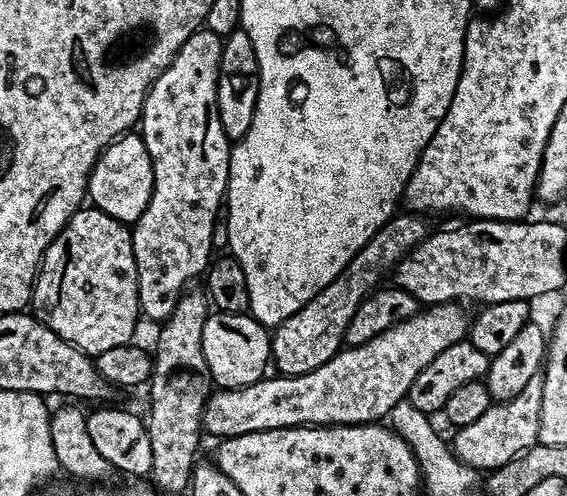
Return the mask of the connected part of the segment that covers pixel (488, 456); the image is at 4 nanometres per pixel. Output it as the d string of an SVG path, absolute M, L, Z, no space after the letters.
M542 373L532 376L512 399L494 403L473 424L460 426L451 438L453 454L468 466L481 472L496 470L523 451L538 443L539 413L543 400Z

